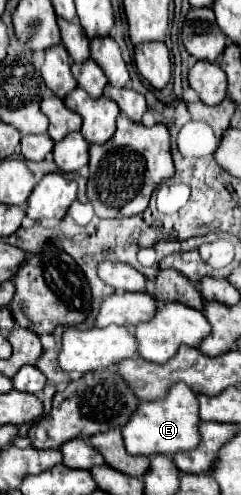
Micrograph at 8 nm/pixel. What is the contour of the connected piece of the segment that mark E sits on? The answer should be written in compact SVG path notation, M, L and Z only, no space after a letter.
M176 384L170 388L168 398L156 402L142 402L134 412L134 418L122 428L124 444L132 456L154 456L154 454L176 454L194 450L200 442L200 416L198 396L186 386Z

